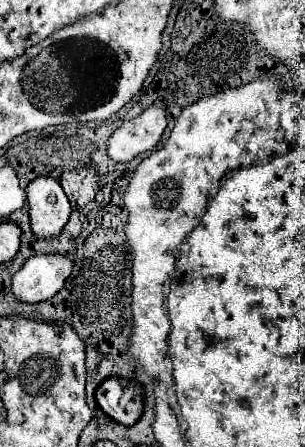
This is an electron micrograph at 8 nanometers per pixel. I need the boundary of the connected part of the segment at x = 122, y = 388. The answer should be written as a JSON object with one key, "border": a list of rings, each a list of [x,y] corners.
{"border":[[[107,378],[95,392],[99,408],[119,424],[131,426],[143,412],[143,394],[135,382]]]}

